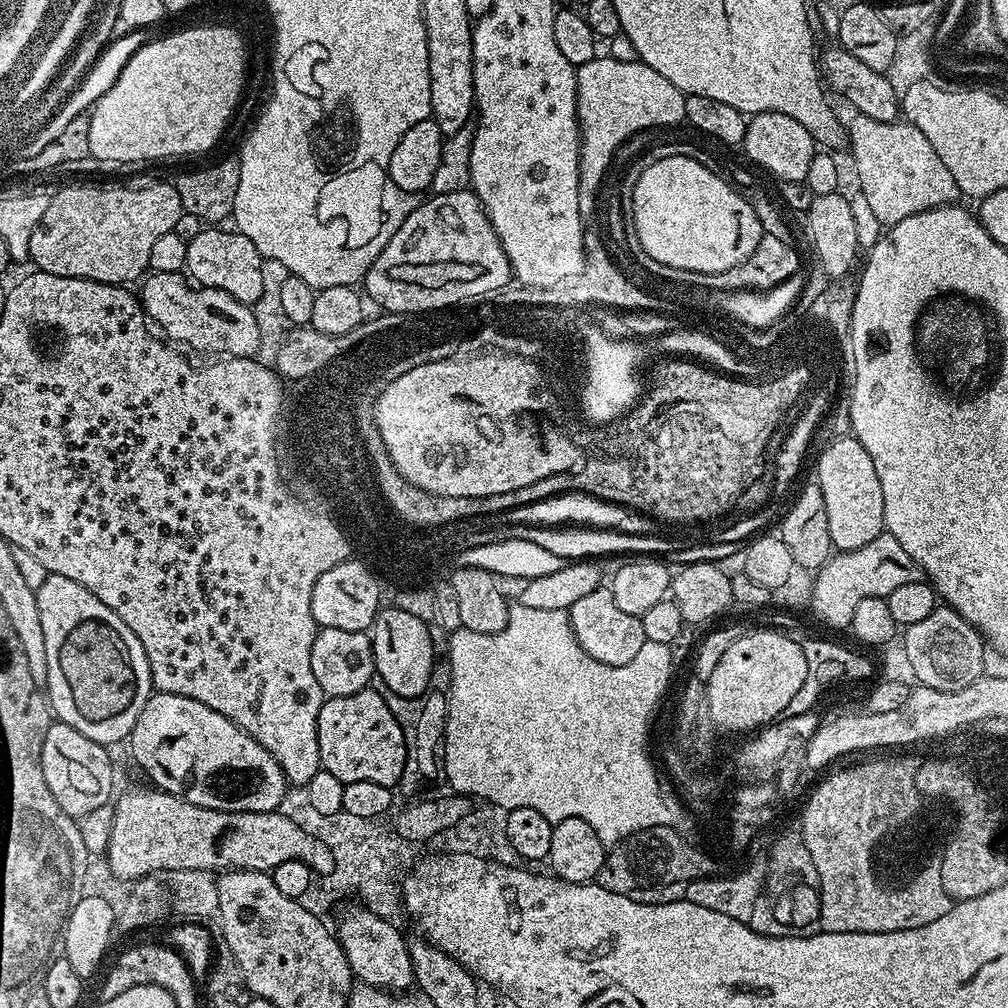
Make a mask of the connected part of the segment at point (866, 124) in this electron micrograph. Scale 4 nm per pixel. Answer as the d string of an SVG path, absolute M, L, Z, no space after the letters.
M855 113L853 117L846 126L848 146L849 149L852 148L864 200L871 214L883 225L882 227L892 227L902 222L903 218L912 217L928 209L953 205L957 201L955 199L961 197L953 174L943 165L942 158L934 151L934 146L926 141L926 136L913 124L905 120L895 120L890 123L878 122L877 119L860 113Z

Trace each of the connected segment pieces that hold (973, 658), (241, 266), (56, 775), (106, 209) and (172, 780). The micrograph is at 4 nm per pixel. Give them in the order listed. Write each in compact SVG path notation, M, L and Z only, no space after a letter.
M937 606L922 622L907 625L902 632L908 661L916 675L916 684L933 687L934 690L966 690L974 681L985 675L984 648L986 641L976 627L962 614L947 606Z
M204 226L186 246L187 275L201 288L213 288L230 294L230 298L238 298L238 302L254 305L262 295L261 256L254 242L240 232L228 226Z
M49 723L40 755L42 778L46 778L46 786L50 786L54 802L58 802L58 806L70 818L83 818L90 814L90 810L98 810L98 806L109 803L113 792L112 760L108 752L105 745L86 738L86 734L78 734L74 726Z
M175 183L168 184L144 184L141 188L123 188L120 184L72 184L69 188L64 188L61 192L53 191L51 193L52 201L50 206L46 206L46 214L42 214L42 222L30 234L30 250L28 251L28 260L31 261L39 271L46 274L58 274L62 278L82 278L83 280L93 280L103 284L119 284L121 286L131 285L131 280L139 281L141 277L149 271L150 250L162 234L170 234L178 226L178 218L184 212L182 198L178 198L178 190Z
M153 691L146 706L142 706L142 714L138 714L138 722L134 722L131 744L137 766L153 780L149 781L159 791L169 792L203 808L223 812L274 812L281 807L284 791L290 788L278 762L249 732L218 714L218 710L210 710L210 706L202 706L202 702L194 702L194 698L182 694Z

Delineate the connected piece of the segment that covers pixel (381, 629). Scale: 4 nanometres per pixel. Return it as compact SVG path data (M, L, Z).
M401 606L381 607L376 613L376 623L370 629L372 653L376 663L375 675L383 687L389 688L400 698L414 698L429 691L431 680L434 680L434 645L432 628L424 624L421 618L414 618Z

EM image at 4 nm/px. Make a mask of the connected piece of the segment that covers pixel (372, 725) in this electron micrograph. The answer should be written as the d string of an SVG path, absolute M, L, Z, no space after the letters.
M369 686L354 694L329 696L320 707L318 714L318 754L323 771L334 774L345 785L350 782L378 782L378 786L389 788L392 780L402 776L406 766L406 742L409 737L404 733L401 717L390 714L390 706L375 687Z

